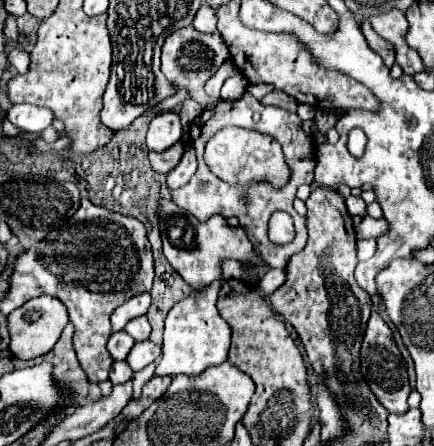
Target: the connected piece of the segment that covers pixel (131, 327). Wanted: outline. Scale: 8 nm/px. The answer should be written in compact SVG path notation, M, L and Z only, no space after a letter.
M139 316L139 318L135 318L135 320L129 320L129 322L127 322L125 332L127 332L133 340L141 342L141 340L147 340L147 338L149 338L151 326L149 326L149 322L147 322L147 318L145 318L145 316Z

